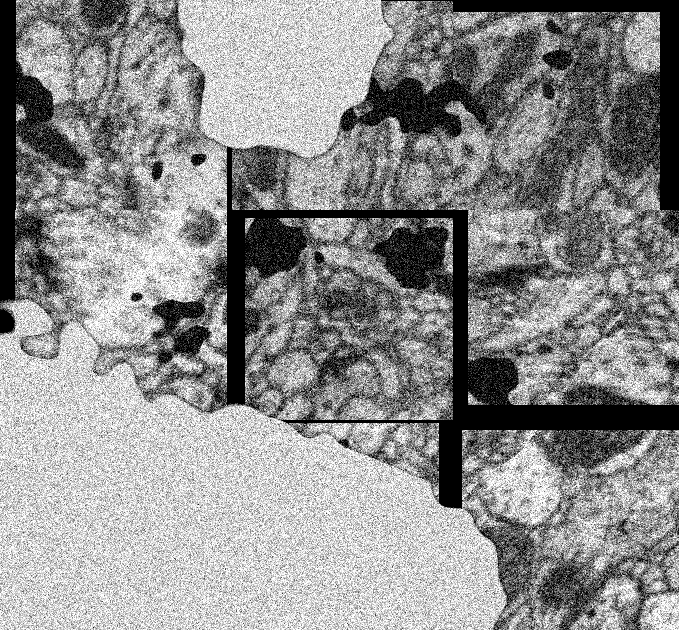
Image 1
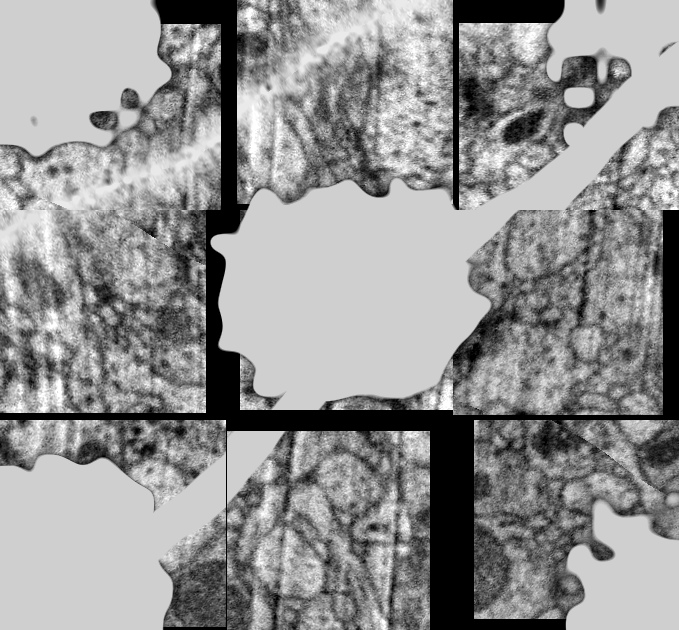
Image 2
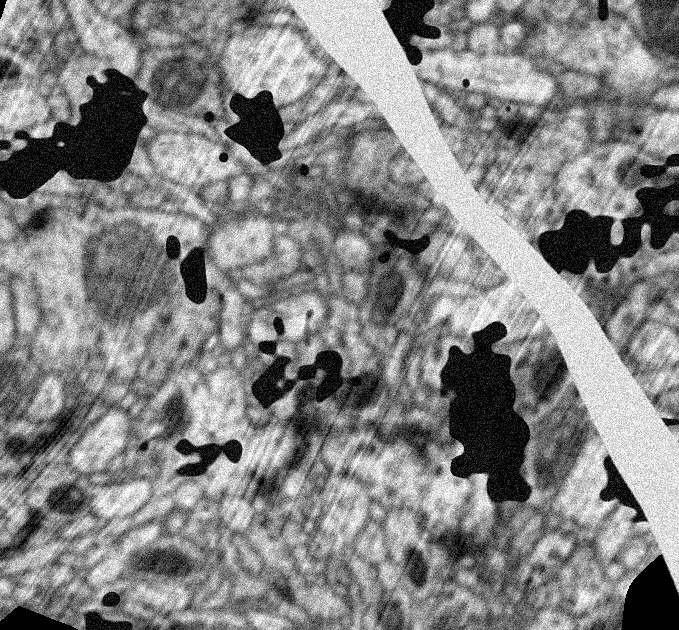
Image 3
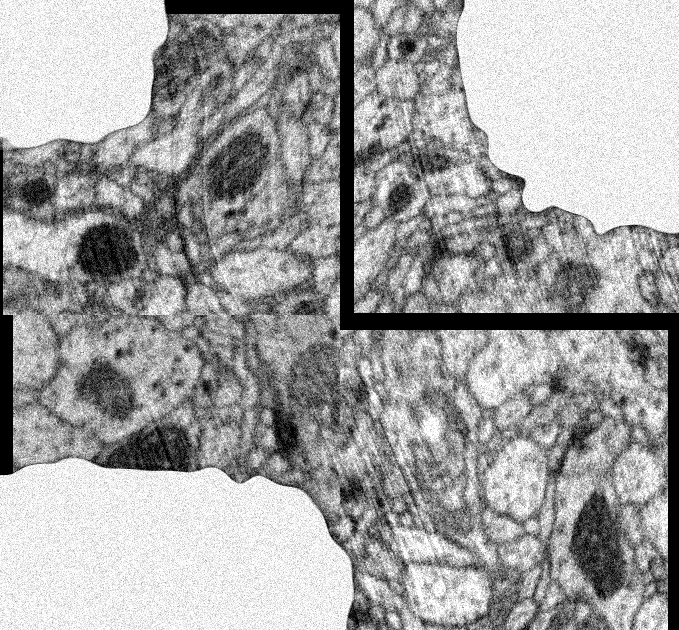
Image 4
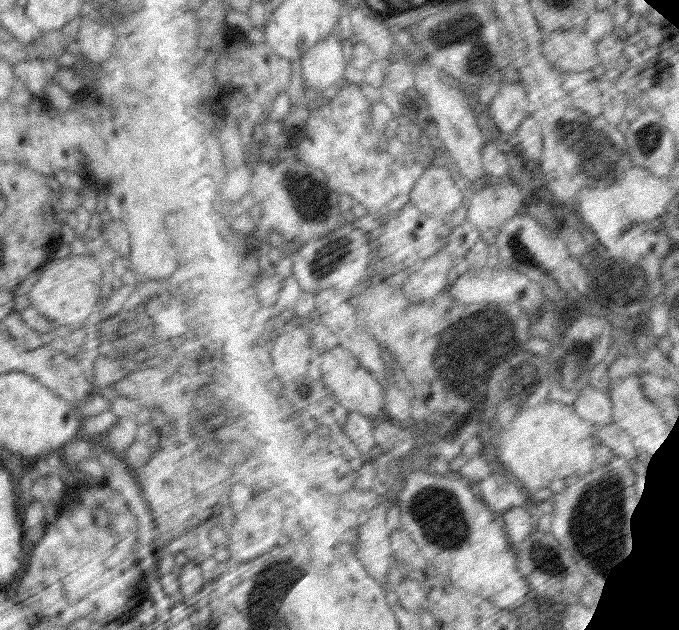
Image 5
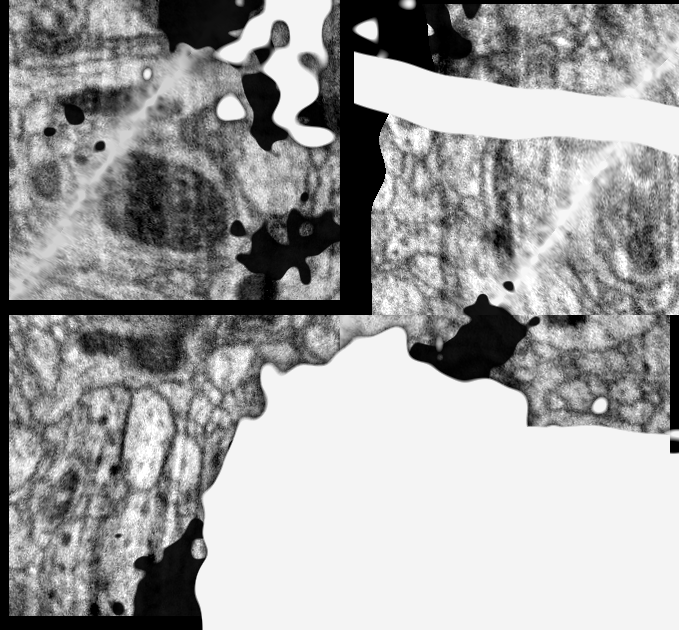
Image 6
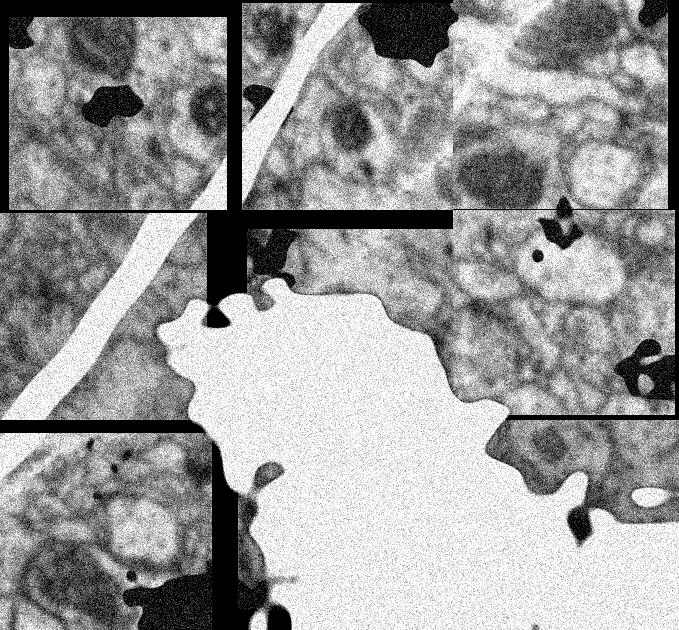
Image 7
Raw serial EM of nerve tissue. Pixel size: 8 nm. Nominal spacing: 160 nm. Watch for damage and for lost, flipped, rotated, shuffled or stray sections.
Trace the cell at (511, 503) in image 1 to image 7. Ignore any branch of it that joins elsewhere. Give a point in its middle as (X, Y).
(137, 528)

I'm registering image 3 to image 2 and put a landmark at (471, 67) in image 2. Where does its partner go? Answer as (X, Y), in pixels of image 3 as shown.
(495, 597)

